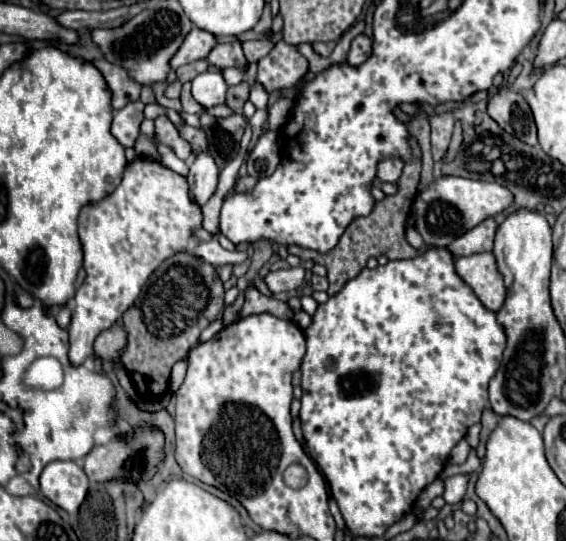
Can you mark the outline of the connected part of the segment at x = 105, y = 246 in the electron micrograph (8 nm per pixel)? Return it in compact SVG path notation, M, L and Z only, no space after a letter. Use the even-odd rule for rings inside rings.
M137 155L127 163L121 183L105 199L87 203L79 215L79 237L85 253L85 281L75 293L75 313L69 325L69 359L81 365L91 353L97 335L115 325L135 303L151 271L179 251L197 243L195 231L203 227L203 211L189 195L187 177L167 169L155 159Z

